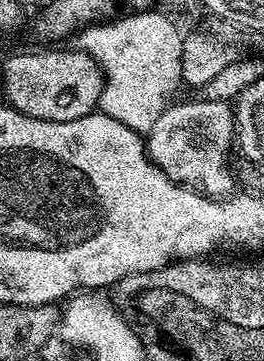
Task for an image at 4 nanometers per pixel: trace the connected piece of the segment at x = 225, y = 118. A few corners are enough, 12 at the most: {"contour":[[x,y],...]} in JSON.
{"contour":[[176,101],[153,129],[153,161],[180,186],[223,196],[236,137],[226,101],[197,101],[192,138]]}

